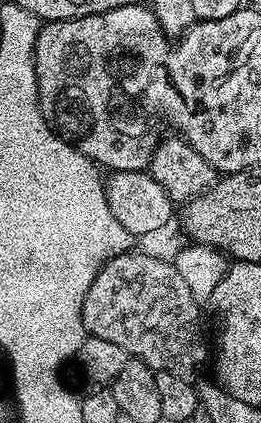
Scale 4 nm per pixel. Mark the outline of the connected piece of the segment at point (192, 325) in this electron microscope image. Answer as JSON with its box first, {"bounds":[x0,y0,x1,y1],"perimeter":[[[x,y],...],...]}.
{"bounds":[83,249,209,379],"perimeter":[[[132,249],[125,255],[115,255],[108,259],[103,267],[97,273],[97,277],[93,277],[93,285],[89,285],[89,293],[85,295],[85,305],[83,306],[83,330],[87,335],[93,337],[101,337],[101,341],[113,341],[113,345],[121,345],[121,349],[125,349],[131,359],[140,359],[145,365],[149,365],[151,370],[164,371],[165,373],[173,373],[173,377],[181,377],[182,379],[191,379],[203,367],[203,362],[209,359],[209,343],[207,347],[207,335],[203,332],[203,319],[199,316],[201,305],[193,297],[189,291],[189,285],[185,285],[184,278],[178,273],[174,262],[158,259],[155,255],[138,255],[138,250]]]}

